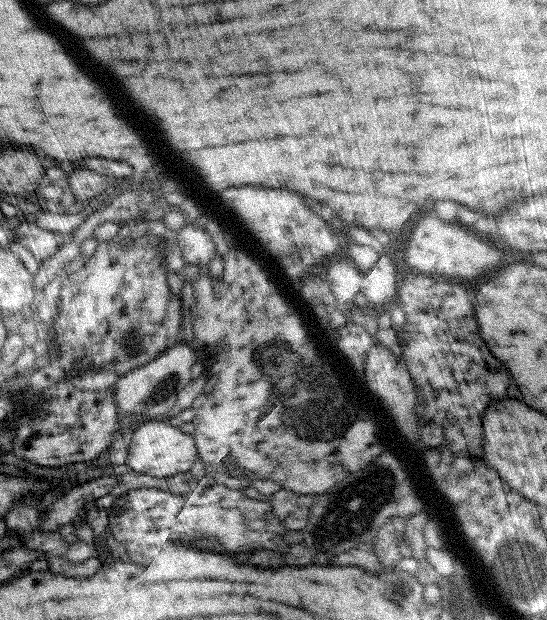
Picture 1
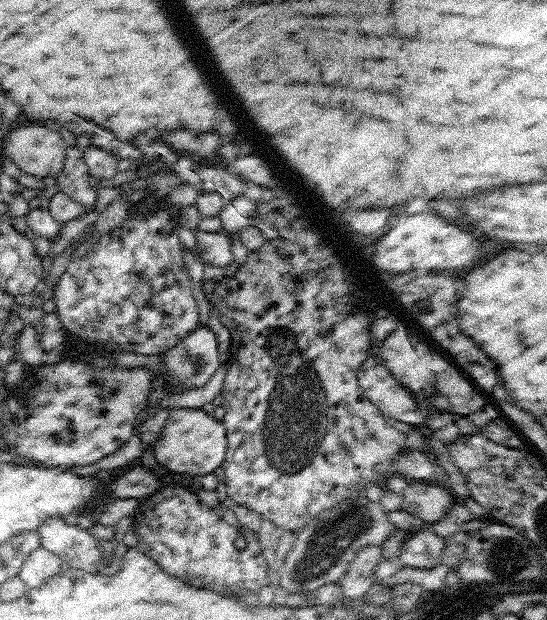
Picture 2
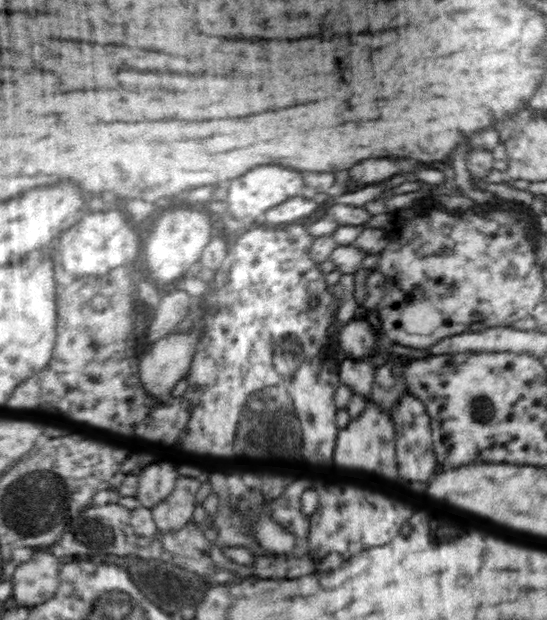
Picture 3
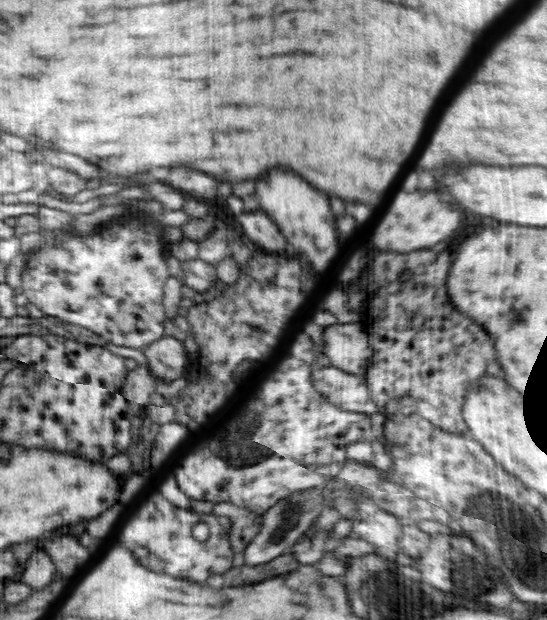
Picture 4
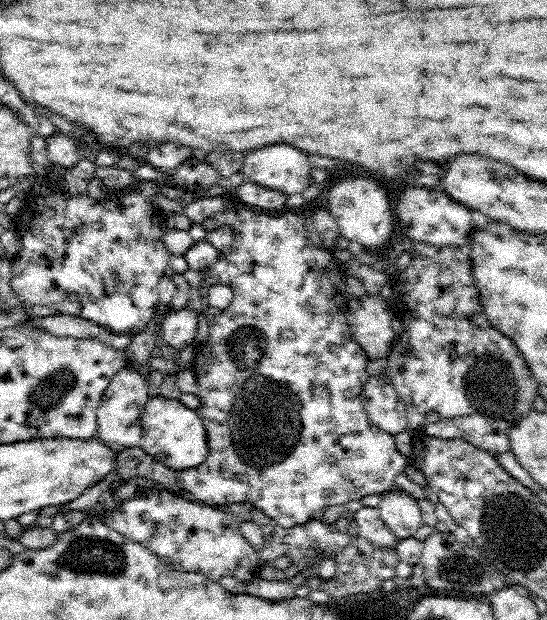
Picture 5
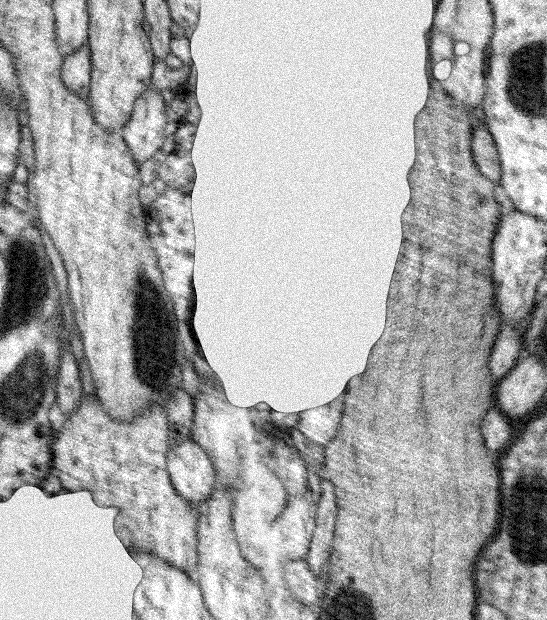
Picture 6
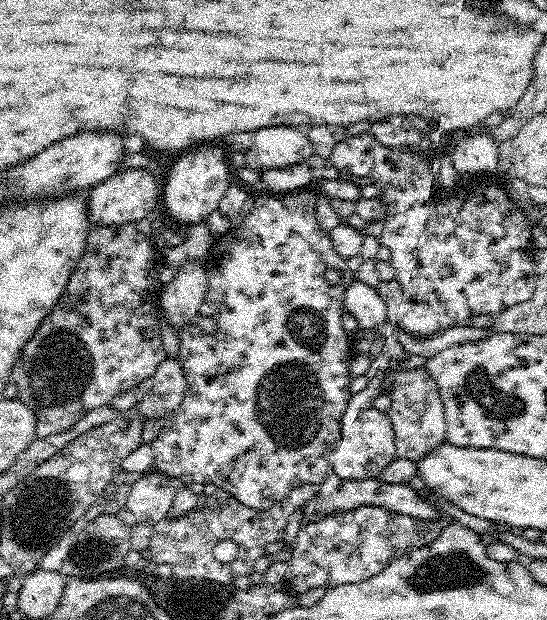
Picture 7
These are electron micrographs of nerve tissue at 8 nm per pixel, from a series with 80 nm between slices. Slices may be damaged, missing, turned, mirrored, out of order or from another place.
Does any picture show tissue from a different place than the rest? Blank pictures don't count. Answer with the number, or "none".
6

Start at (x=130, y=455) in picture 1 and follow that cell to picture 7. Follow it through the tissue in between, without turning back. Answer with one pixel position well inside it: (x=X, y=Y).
(x=363, y=448)

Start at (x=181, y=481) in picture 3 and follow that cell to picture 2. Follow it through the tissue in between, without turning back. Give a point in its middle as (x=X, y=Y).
(x=422, y=550)

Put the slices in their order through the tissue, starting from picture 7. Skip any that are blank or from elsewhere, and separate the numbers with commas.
7, 5, 3, 4, 2, 1

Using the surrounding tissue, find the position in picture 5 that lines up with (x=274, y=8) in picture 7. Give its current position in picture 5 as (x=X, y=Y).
(x=277, y=23)

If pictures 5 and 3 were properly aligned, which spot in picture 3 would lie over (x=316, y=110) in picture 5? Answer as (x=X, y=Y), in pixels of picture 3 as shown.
(x=230, y=132)

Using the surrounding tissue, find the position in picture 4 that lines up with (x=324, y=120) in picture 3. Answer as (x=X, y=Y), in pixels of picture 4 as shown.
(x=230, y=101)

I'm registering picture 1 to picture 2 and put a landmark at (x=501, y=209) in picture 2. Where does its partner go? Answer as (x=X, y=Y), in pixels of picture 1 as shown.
(x=505, y=215)

